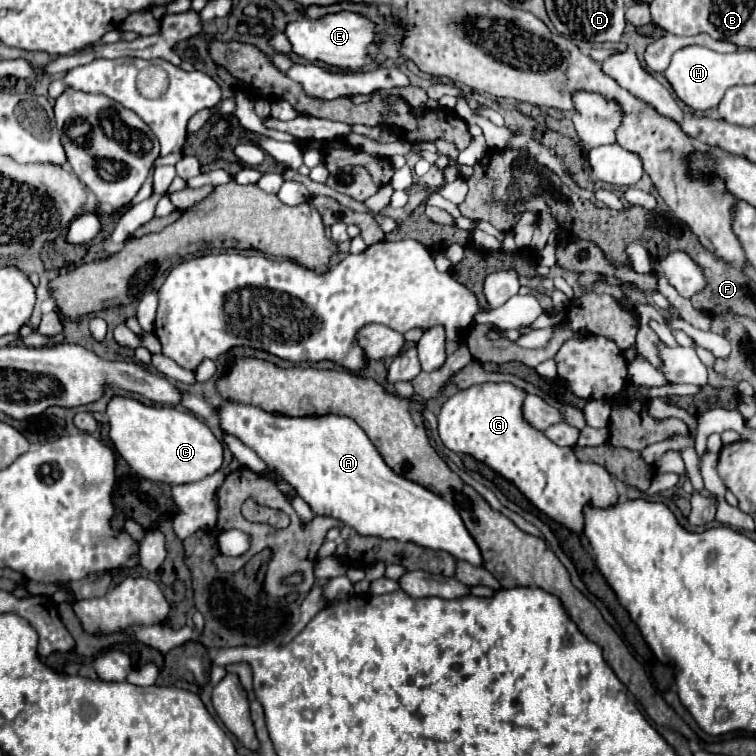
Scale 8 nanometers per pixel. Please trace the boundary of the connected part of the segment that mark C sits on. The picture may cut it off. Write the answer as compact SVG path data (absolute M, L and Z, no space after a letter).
M115 395L115 397L111 397L105 415L109 419L109 437L115 445L115 451L129 463L129 467L139 477L145 477L151 481L163 481L167 485L193 483L193 481L201 481L205 475L215 473L223 463L221 441L209 431L209 427L203 421L199 421L189 411L181 411L175 407L151 407L137 399Z

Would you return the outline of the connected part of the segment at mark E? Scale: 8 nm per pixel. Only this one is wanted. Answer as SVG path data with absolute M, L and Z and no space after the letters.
M355 13L327 15L323 19L317 19L315 23L309 19L297 19L287 25L285 35L293 45L293 53L309 61L323 61L327 65L335 65L341 69L361 69L367 61L367 53L373 43L371 23Z

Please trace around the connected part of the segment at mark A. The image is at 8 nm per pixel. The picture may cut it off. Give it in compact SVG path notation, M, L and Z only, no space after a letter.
M227 403L219 407L219 423L225 433L239 437L245 445L249 445L269 467L275 467L297 491L303 501L309 503L315 515L327 515L343 521L347 527L355 529L359 535L375 535L381 539L399 539L403 543L413 541L415 545L447 551L455 559L467 561L471 565L481 565L481 553L467 533L459 513L453 505L449 505L439 495L431 493L423 485L409 481L383 461L375 445L369 441L365 431L349 417L325 415L325 417L285 417L275 413L265 413L253 405Z

